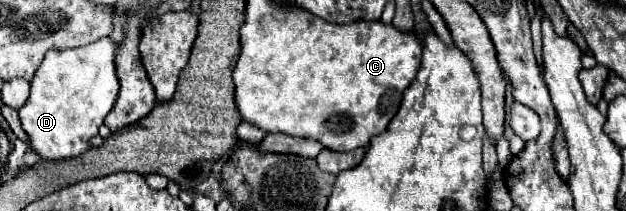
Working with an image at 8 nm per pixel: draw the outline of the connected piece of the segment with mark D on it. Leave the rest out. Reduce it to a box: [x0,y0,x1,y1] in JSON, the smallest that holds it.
[19,37,119,159]

